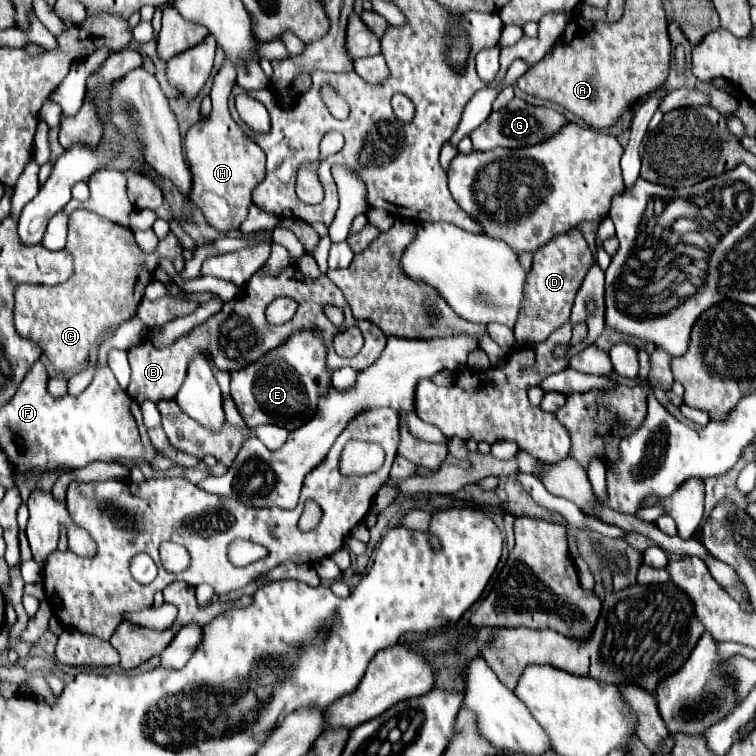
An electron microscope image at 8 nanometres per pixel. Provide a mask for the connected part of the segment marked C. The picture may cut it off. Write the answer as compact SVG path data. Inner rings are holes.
M86 209L70 214L66 250L74 256L74 278L58 286L18 286L14 306L18 334L38 342L58 370L72 370L88 362L96 338L106 328L118 328L136 314L144 288L158 268L160 258L174 260L176 272L184 268L180 242L172 232L160 240L156 252L144 254L134 242L132 230Z

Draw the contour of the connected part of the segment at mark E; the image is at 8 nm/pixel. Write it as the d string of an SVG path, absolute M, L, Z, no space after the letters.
M298 332L292 334L278 350L262 356L258 362L230 374L230 396L250 428L260 424L286 426L296 430L308 422L318 406L318 398L330 384L330 370L326 366L326 346L320 334Z

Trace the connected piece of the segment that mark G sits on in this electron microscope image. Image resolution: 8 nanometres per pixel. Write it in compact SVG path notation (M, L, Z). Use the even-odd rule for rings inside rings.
M514 98L508 106L504 106L498 112L492 112L486 122L482 122L472 134L470 140L474 144L474 150L494 150L498 146L502 148L524 148L534 146L538 142L544 142L552 134L556 134L566 124L566 118L558 114L552 108L538 108L530 106L520 98Z

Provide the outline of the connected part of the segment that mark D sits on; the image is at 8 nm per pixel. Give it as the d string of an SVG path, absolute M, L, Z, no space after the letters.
M568 230L534 252L534 264L526 276L526 298L522 302L522 314L518 316L514 328L514 336L520 344L532 346L546 340L570 318L574 296L592 264L592 252L578 230Z

